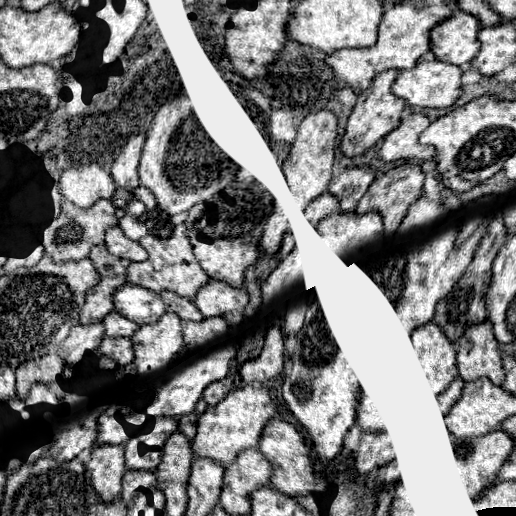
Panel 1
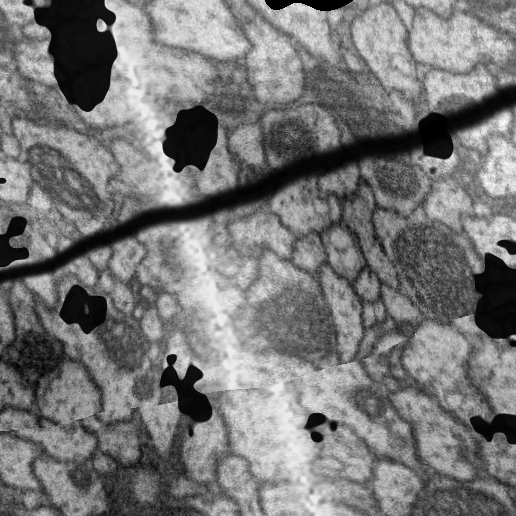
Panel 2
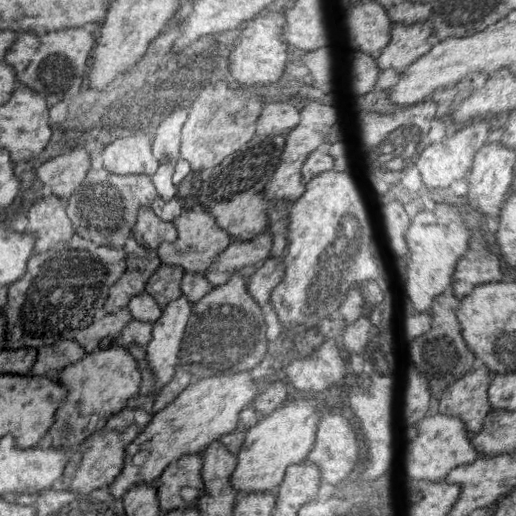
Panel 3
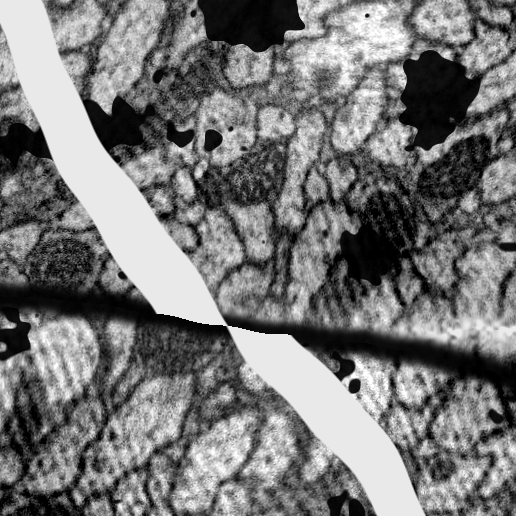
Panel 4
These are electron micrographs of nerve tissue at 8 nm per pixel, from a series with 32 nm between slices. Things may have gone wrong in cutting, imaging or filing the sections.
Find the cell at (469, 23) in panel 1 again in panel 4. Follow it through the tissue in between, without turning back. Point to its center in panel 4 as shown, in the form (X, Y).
(444, 16)

